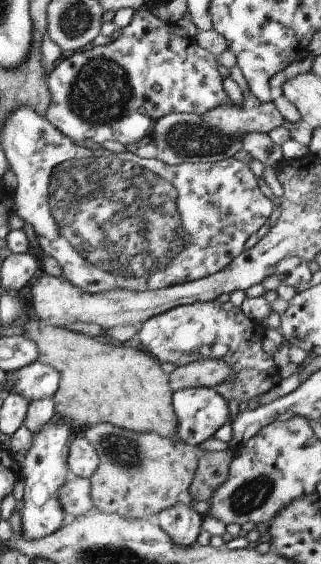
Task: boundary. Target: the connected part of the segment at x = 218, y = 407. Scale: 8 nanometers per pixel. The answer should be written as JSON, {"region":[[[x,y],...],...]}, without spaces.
{"region":[[[183,388],[173,392],[172,406],[177,418],[176,435],[190,446],[199,446],[206,439],[214,437],[217,429],[230,419],[228,401],[215,388]]]}

